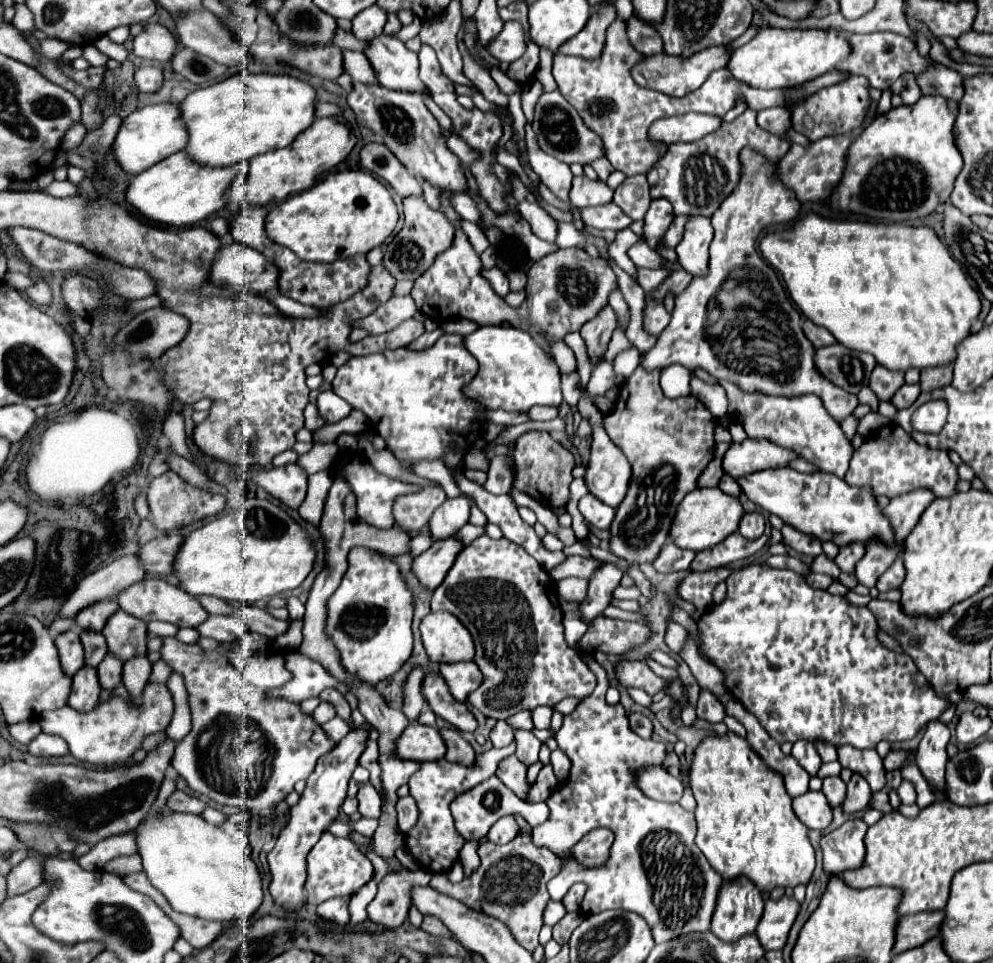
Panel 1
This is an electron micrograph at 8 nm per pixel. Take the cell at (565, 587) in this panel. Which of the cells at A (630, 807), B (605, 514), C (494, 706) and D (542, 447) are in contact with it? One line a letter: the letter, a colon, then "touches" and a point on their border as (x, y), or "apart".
A: touches (568, 601)
B: apart
C: touches (556, 591)
D: apart

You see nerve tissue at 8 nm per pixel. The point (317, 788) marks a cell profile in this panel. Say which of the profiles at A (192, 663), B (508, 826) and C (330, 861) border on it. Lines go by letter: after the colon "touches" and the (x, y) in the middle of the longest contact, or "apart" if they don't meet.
A: touches (316, 762)
B: apart
C: touches (305, 863)

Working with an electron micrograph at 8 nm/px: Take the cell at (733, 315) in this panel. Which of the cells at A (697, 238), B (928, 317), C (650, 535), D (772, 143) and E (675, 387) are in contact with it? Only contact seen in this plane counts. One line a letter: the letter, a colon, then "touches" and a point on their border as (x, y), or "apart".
A: touches (708, 250)
B: touches (780, 279)
C: touches (647, 368)
D: touches (741, 173)
E: touches (677, 363)

